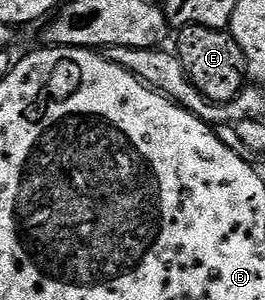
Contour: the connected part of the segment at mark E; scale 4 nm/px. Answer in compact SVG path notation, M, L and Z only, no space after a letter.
M191 25L180 28L176 32L177 47L175 54L181 61L186 77L212 103L229 103L241 88L246 86L247 72L243 49L239 49L239 41L230 35L228 30L220 31L203 25Z

